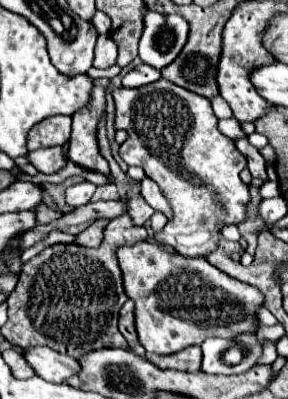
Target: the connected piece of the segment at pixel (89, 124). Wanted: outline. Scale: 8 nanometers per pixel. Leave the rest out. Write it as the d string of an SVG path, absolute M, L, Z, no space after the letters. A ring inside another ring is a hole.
M95 79L93 83L95 83L93 99L91 99L93 105L73 115L73 133L69 139L69 159L73 159L73 163L81 167L101 171L107 175L109 163L99 151L97 125L105 117L105 93L109 87L109 79Z

